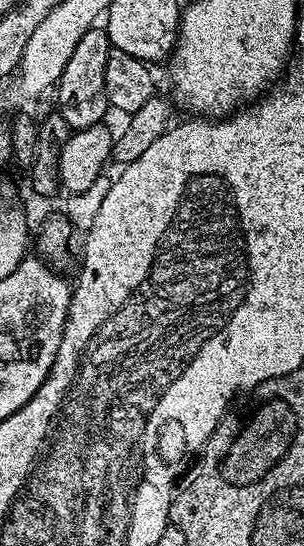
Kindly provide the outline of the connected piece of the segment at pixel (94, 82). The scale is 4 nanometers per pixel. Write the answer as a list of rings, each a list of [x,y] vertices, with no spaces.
[[[95,25],[80,37],[76,45],[76,53],[72,53],[68,65],[64,65],[64,73],[57,81],[58,90],[57,114],[68,121],[74,131],[94,126],[107,118],[106,111],[111,110],[108,93],[104,89],[104,65],[108,65],[108,53],[111,51],[110,39],[101,26]]]

